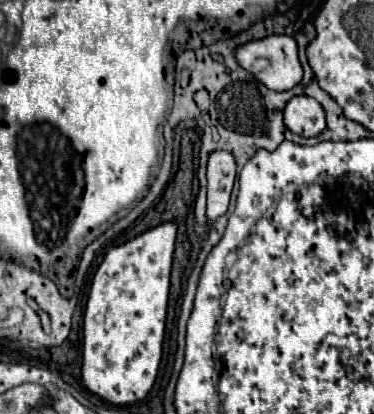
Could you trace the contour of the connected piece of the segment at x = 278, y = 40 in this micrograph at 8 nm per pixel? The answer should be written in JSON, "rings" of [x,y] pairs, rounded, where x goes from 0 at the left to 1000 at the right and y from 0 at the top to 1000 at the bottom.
{"rings":[[[717,87],[663,101],[631,121],[631,140],[652,169],[668,169],[684,140],[711,140],[717,164],[695,174],[695,198],[722,217],[775,217],[807,193],[807,159],[797,145],[791,97],[775,87]]]}

